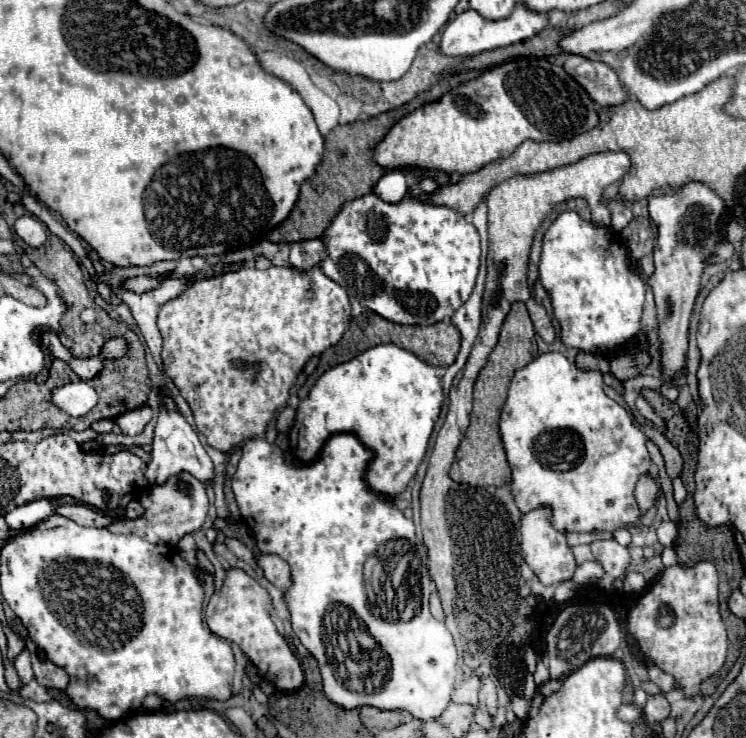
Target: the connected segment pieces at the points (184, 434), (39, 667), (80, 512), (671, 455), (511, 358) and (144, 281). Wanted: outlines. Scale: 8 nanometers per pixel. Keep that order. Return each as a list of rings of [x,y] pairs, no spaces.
[[[162,391],[160,417],[158,417],[154,441],[152,441],[152,461],[148,463],[146,477],[148,477],[150,485],[160,485],[160,483],[166,483],[168,477],[178,475],[182,471],[194,475],[202,483],[212,483],[212,461],[210,461],[206,449],[202,447],[198,433],[194,431],[194,427],[190,423],[186,423],[184,415],[180,413],[180,409],[176,405],[174,395],[170,391]]]
[[[29,635],[25,638],[26,649],[30,653],[32,667],[34,667],[34,677],[36,681],[46,687],[46,689],[66,689],[68,685],[68,675],[62,671],[58,665],[50,661],[40,661],[36,657],[36,645]]]
[[[62,505],[54,513],[66,517],[66,519],[72,519],[84,527],[106,527],[108,523],[114,521],[110,515],[106,515],[94,507],[88,507],[88,505]]]
[[[642,427],[642,431],[660,449],[660,453],[662,453],[662,457],[666,461],[666,473],[670,477],[678,477],[680,469],[682,469],[682,457],[678,453],[678,449],[672,447],[672,443],[658,429],[654,429],[654,427]]]
[[[514,303],[502,325],[498,345],[494,347],[492,355],[488,357],[488,363],[480,371],[476,385],[474,385],[474,409],[470,413],[470,427],[456,451],[456,461],[450,469],[450,477],[456,483],[466,483],[466,485],[474,485],[474,487],[490,487],[490,485],[502,487],[502,485],[510,483],[510,467],[506,463],[504,447],[500,441],[498,419],[500,419],[502,405],[506,401],[506,393],[508,393],[512,375],[518,369],[526,367],[536,355],[538,355],[538,347],[536,347],[534,327],[528,317],[528,311],[526,311],[524,303]]]
[[[138,277],[138,279],[128,279],[128,281],[124,283],[124,287],[126,287],[126,289],[132,289],[132,291],[136,291],[136,293],[150,291],[150,289],[154,289],[156,285],[158,285],[158,281],[156,281],[156,279],[152,279],[152,277]]]

